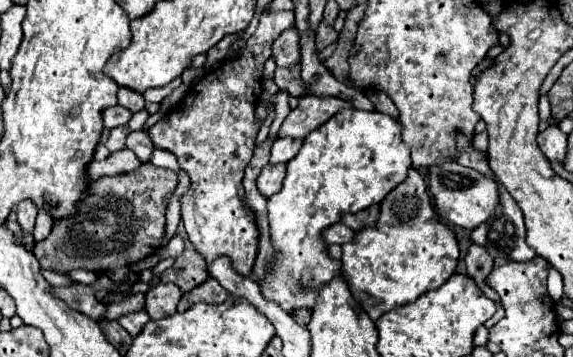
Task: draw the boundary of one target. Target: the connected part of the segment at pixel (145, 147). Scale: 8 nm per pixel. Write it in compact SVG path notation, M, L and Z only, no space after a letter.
M133 131L133 133L129 133L125 145L141 159L141 163L149 161L151 151L153 151L153 143L151 143L151 139L149 139L143 131Z

